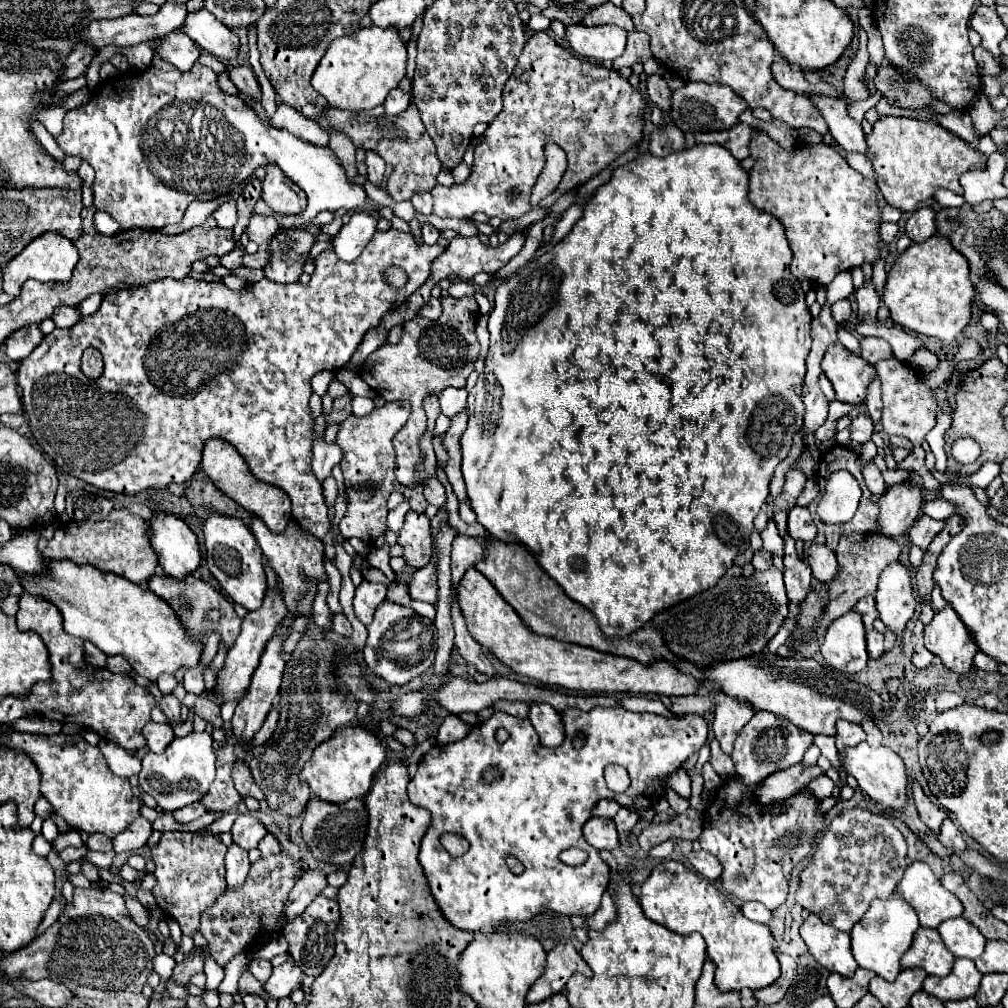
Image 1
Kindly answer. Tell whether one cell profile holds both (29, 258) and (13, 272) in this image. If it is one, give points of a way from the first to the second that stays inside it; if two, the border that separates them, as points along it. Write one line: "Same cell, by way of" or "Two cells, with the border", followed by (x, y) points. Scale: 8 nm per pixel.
Same cell, by way of (22, 267)

